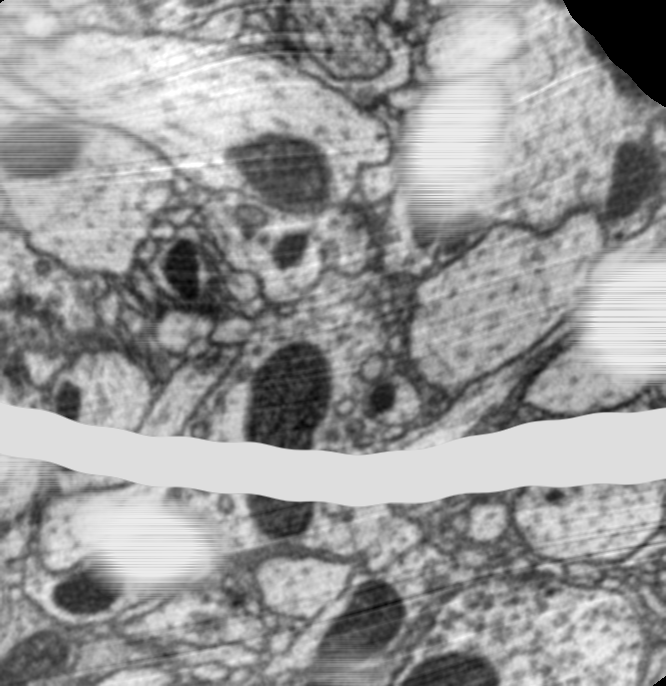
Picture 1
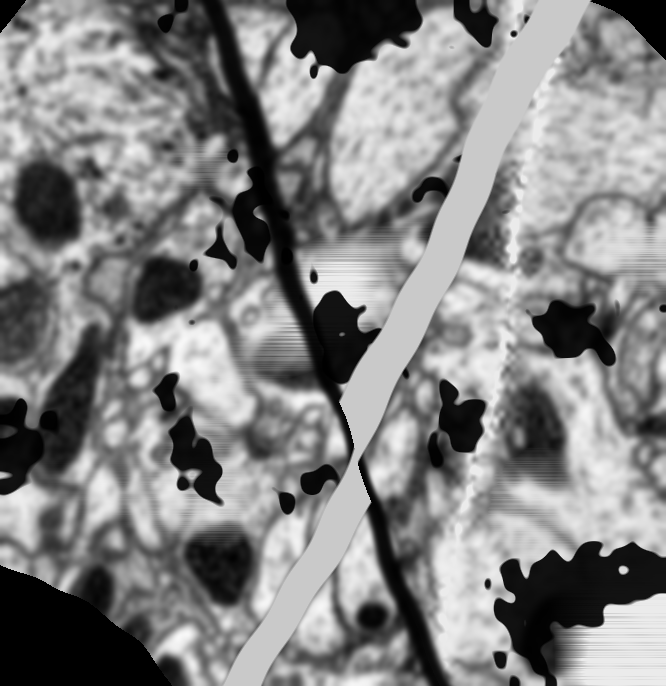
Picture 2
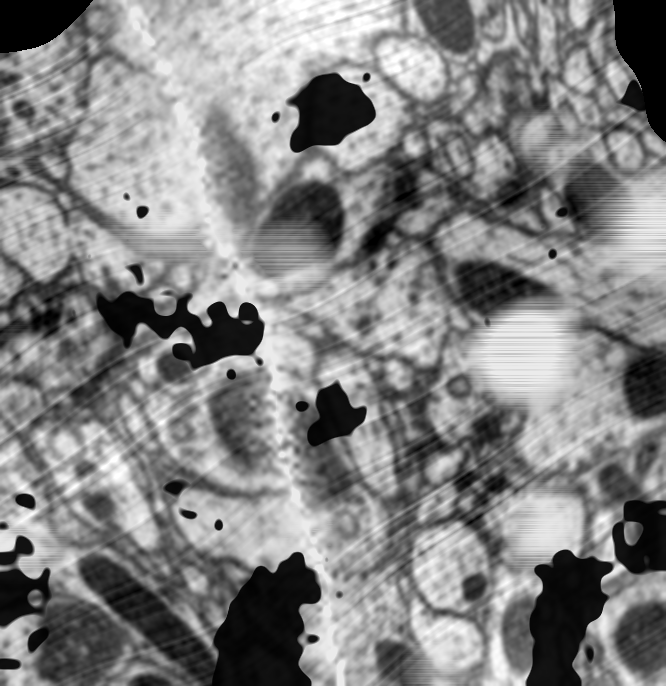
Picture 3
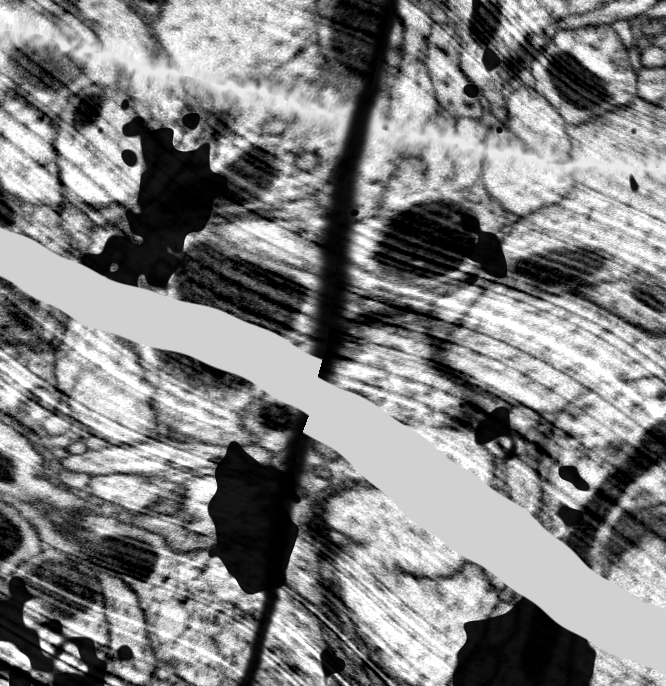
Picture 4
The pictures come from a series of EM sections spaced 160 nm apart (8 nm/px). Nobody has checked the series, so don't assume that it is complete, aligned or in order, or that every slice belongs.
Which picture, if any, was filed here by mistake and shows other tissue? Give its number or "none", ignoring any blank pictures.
none

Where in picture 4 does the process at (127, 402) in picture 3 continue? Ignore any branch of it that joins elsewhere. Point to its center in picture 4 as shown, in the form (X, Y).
(161, 453)

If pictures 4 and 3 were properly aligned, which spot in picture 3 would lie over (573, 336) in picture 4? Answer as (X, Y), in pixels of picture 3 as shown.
(140, 121)

